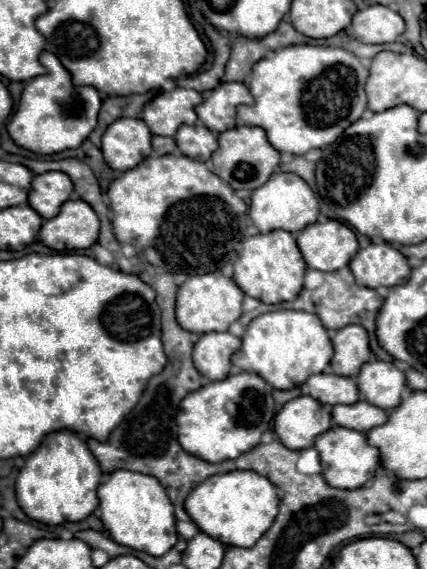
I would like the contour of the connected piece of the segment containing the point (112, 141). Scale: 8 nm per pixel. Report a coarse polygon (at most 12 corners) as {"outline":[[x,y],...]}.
{"outline":[[116,119],[102,135],[104,161],[128,171],[152,153],[142,119]]}

